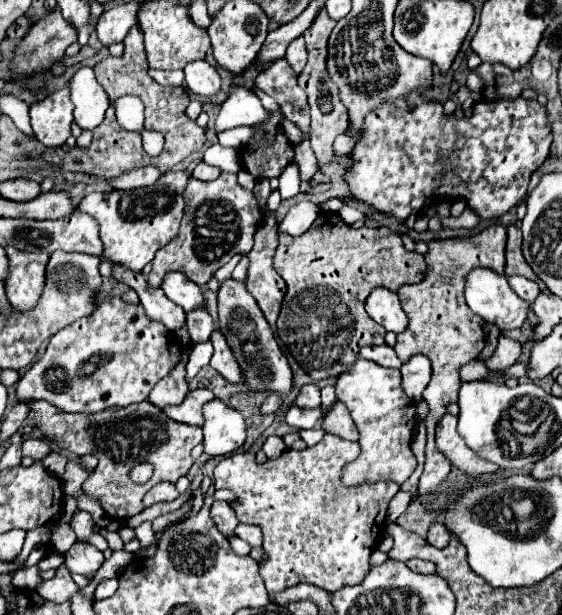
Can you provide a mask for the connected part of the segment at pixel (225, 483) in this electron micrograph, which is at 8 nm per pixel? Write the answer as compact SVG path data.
M324 434L316 446L304 450L286 450L280 458L268 460L264 464L256 464L254 452L246 452L228 456L216 466L216 488L232 490L240 498L240 502L232 506L238 520L262 528L266 560L260 564L260 574L270 596L276 596L278 592L302 582L328 592L336 592L344 584L360 584L368 574L370 554L376 546L376 538L386 528L388 502L398 492L398 486L394 482L364 482L360 486L344 486L342 468L354 462L358 454L358 442L348 442L338 436Z

